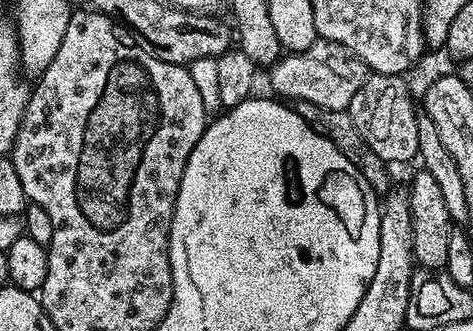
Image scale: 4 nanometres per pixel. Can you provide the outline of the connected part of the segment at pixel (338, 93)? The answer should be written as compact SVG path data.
M319 40L299 54L287 53L269 67L270 86L273 93L282 100L293 100L295 103L307 101L322 109L338 109L349 111L352 96L360 92L364 80L368 77L365 64L355 54L348 52L335 42Z

